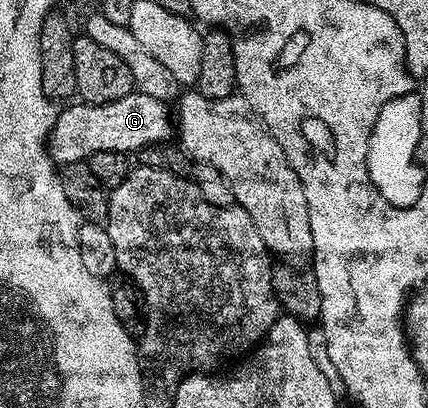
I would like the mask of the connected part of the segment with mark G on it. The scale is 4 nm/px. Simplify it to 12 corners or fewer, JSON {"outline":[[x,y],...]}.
{"outline":[[135,91],[67,104],[48,138],[58,167],[134,155],[176,133],[171,106]]}

